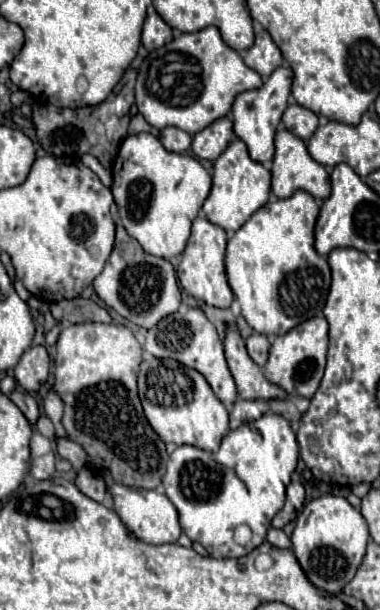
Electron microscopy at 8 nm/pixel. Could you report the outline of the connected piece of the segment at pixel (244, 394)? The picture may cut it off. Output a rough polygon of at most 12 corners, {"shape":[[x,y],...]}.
{"shape":[[238,331],[226,333],[226,361],[240,399],[286,399],[246,353]]}

